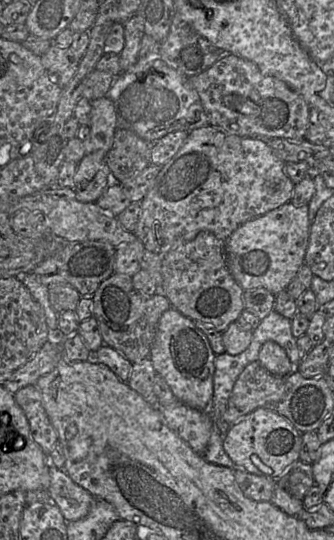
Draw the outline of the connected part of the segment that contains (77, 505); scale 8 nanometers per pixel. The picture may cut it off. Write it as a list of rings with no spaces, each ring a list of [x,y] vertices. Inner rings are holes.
[[[51,465],[49,473],[48,492],[51,502],[59,507],[67,522],[84,518],[89,513],[95,497],[75,483],[64,469]]]

